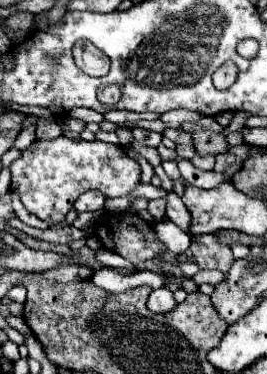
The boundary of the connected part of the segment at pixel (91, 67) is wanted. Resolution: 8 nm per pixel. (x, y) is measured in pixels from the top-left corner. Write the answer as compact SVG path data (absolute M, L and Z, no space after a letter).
M89 41L77 43L77 65L81 65L81 71L93 77L101 77L109 71L107 57Z

